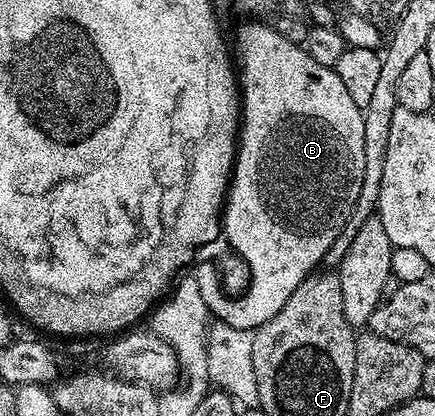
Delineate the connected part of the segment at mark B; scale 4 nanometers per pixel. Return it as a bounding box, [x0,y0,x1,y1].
[221,21,366,331]

